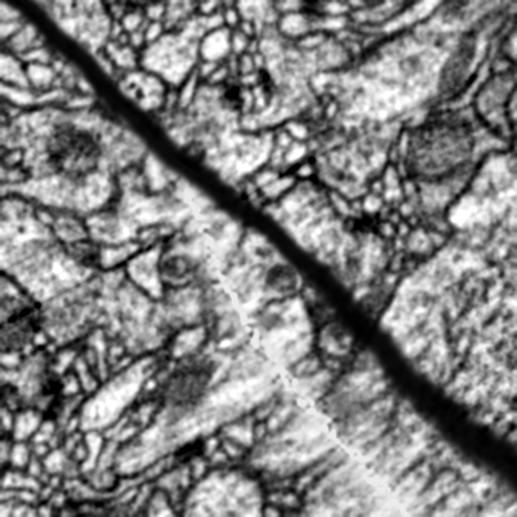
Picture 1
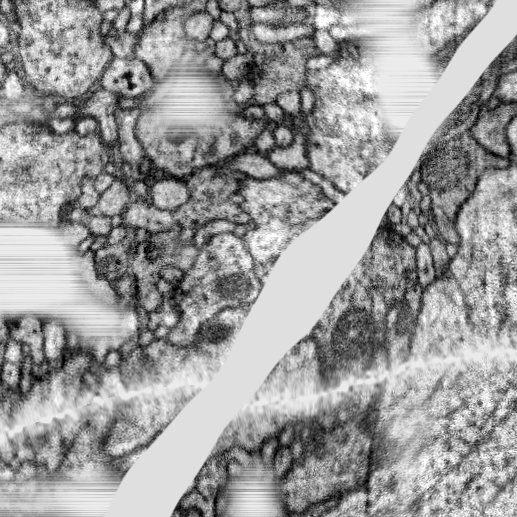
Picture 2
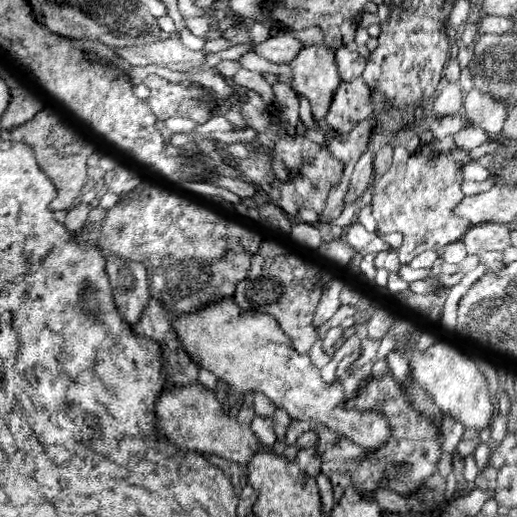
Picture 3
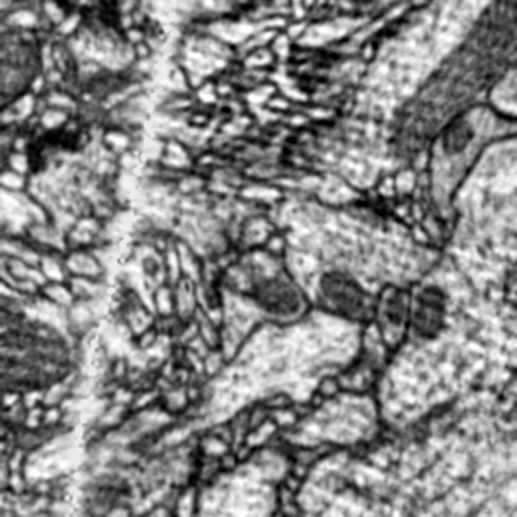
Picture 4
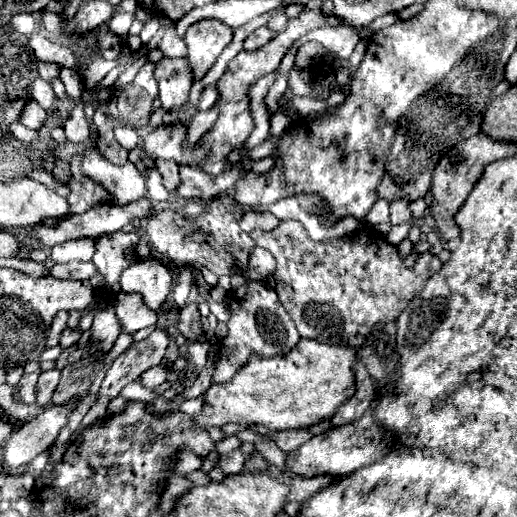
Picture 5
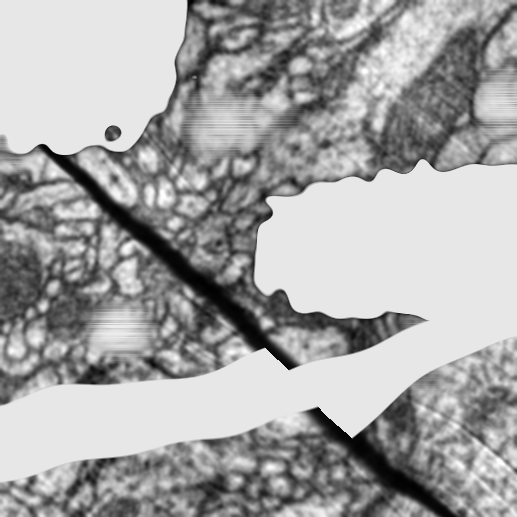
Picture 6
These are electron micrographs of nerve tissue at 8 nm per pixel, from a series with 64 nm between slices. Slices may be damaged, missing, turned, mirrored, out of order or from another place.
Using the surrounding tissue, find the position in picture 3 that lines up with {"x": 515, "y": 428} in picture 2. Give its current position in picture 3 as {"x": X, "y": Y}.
{"x": 20, "y": 422}

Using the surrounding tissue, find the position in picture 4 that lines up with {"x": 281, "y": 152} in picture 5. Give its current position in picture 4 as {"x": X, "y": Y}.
{"x": 289, "y": 142}

